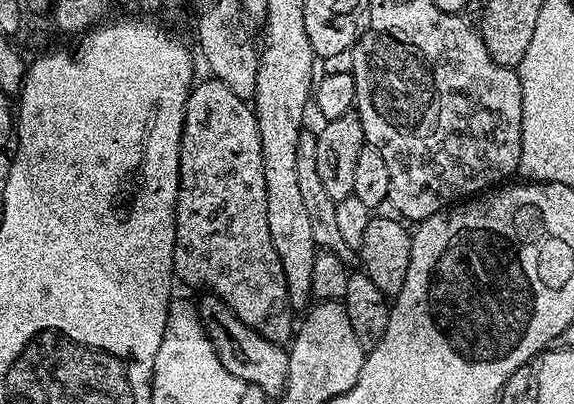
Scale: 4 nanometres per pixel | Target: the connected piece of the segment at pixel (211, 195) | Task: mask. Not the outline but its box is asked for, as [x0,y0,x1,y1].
[172,79,294,343]

